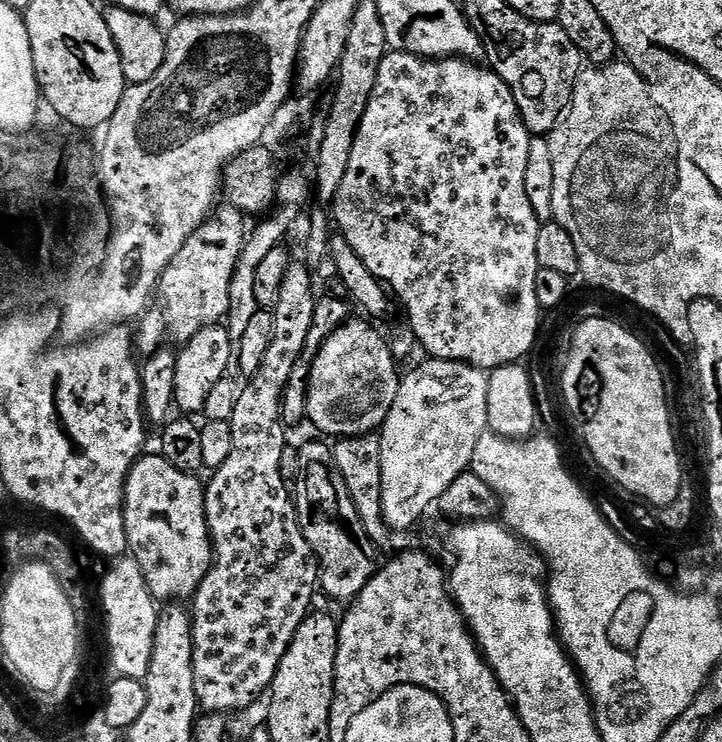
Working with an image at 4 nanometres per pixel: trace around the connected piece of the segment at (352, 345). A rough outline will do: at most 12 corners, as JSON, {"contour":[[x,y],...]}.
{"contour":[[369,321],[327,338],[307,421],[335,439],[379,431],[400,386]]}

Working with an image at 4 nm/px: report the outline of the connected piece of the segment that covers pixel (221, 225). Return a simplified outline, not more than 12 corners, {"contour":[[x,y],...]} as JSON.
{"contour":[[224,206],[161,274],[134,344],[183,346],[227,317],[246,239]]}

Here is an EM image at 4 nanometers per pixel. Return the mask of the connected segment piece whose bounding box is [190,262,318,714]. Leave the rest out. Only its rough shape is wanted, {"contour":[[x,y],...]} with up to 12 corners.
{"contour":[[288,265],[239,389],[190,600],[196,702],[248,708],[310,614],[314,555],[280,472],[306,346]]}

